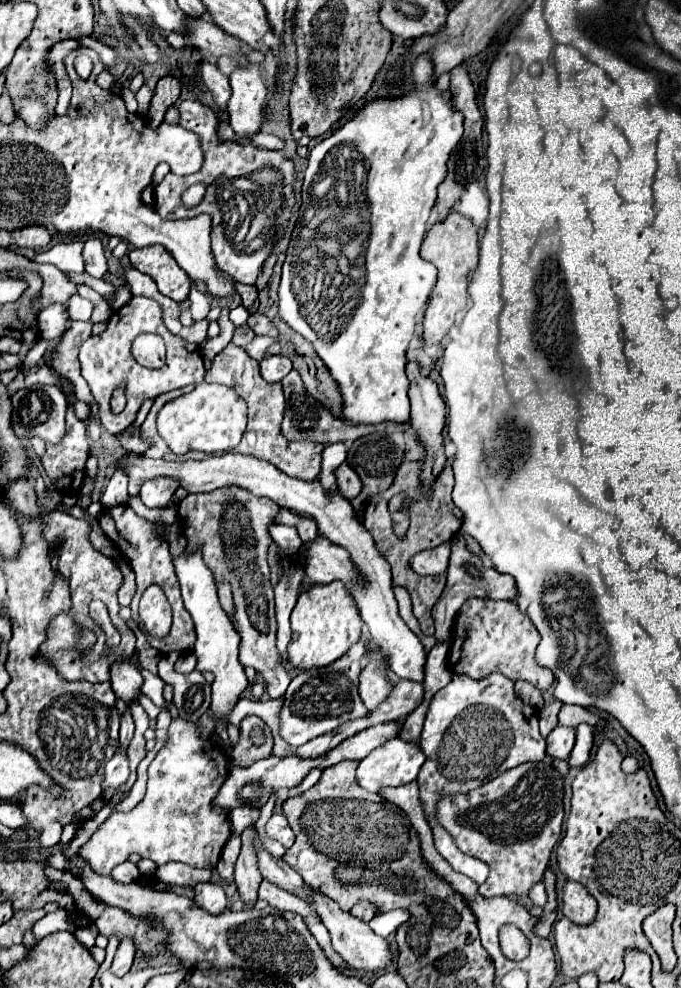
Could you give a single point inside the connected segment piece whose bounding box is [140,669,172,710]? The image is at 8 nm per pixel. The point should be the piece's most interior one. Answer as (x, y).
(153, 684)

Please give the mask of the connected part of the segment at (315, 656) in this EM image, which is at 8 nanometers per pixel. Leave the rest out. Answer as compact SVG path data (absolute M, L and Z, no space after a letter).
M328 583L328 585L314 585L310 591L300 593L298 603L292 611L292 641L288 645L288 659L296 669L314 669L314 667L328 667L336 659L340 659L354 643L362 637L362 617L358 615L358 607L342 583Z

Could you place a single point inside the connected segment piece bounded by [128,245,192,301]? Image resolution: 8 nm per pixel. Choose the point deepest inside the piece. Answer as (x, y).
(153, 260)

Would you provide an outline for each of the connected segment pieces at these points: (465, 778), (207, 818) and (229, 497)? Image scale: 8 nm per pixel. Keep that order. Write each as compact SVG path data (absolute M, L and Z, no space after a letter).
M492 673L480 681L470 679L470 675L454 675L430 703L420 745L426 755L426 763L422 765L416 781L426 819L434 831L436 849L454 871L468 875L480 885L488 879L490 865L482 859L460 853L452 837L434 821L438 791L470 791L520 763L542 761L546 755L546 741L540 735L538 712L514 695L514 683L500 673Z
M174 719L168 731L166 745L158 751L154 761L148 767L148 791L146 797L128 813L114 811L92 835L88 843L84 843L78 849L78 855L82 855L96 873L110 875L116 865L126 861L132 853L138 853L140 857L152 859L156 865L168 863L168 861L180 861L190 867L204 867L214 869L226 841L230 839L230 827L228 827L228 815L222 811L212 809L212 799L218 793L220 785L224 783L228 775L228 755L210 739L202 739L196 731L194 723Z
M234 485L200 495L188 493L178 503L178 521L188 537L188 551L202 551L202 559L214 573L216 585L228 581L232 587L234 611L230 619L240 635L240 661L262 673L270 697L282 697L290 685L290 677L276 649L274 591L268 567L268 549L274 543L270 527L276 525L278 513L280 507L272 499L252 499L250 491Z

